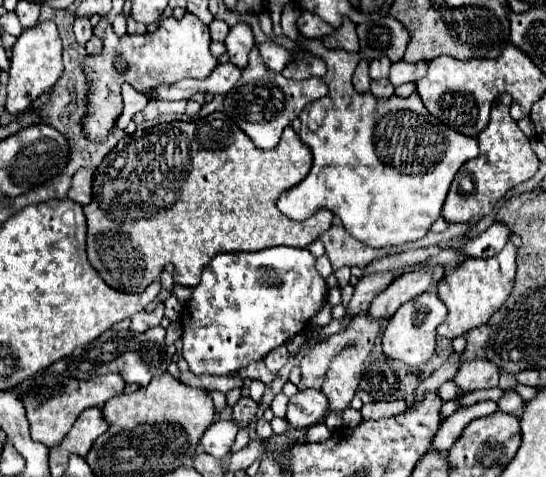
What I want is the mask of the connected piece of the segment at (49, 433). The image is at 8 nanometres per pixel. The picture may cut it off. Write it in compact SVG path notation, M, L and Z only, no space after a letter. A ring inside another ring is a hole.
M110 373L106 377L94 377L88 381L78 381L72 377L64 377L54 385L44 385L44 383L34 383L26 395L22 395L22 405L26 409L26 419L30 423L30 435L34 437L34 441L44 443L48 449L58 445L66 433L70 431L70 427L74 425L74 421L78 419L78 415L88 409L88 407L102 407L108 399L120 395L124 391L124 381L122 377L118 377L118 373Z

